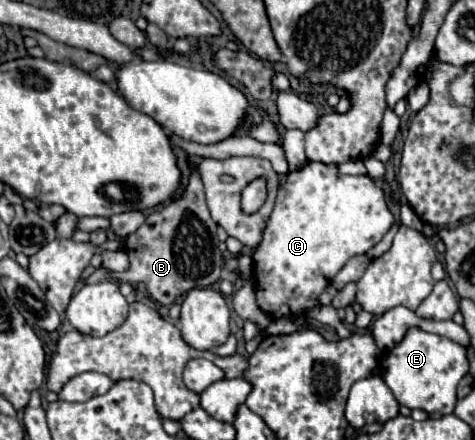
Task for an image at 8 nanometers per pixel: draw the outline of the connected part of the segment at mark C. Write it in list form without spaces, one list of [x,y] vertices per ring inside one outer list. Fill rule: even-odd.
[[[308,163],[300,171],[288,173],[262,243],[252,255],[258,307],[272,319],[296,321],[320,303],[320,293],[346,261],[352,255],[368,253],[392,223],[384,191],[368,175],[340,177],[334,165],[324,163]]]

